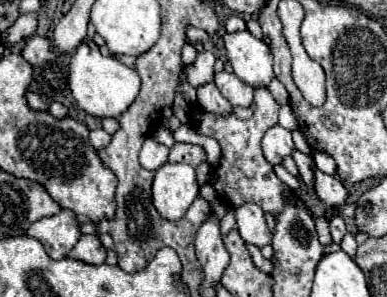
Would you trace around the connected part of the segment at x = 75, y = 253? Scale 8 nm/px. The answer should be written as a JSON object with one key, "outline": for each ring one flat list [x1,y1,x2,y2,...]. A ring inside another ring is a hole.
{"outline":[[97,234,81,236,75,248,69,252,73,260,81,260,85,264,103,264,105,262,105,248,101,246]]}

